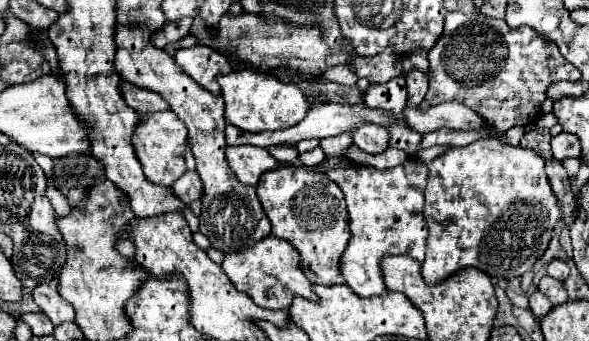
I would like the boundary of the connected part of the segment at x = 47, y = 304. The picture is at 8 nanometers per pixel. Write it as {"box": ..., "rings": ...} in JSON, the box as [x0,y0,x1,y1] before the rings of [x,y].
{"box":[32,278,74,324],"rings":[[[56,278],[36,286],[32,290],[32,298],[40,306],[40,310],[54,324],[60,324],[60,322],[66,322],[66,320],[74,320],[74,308],[66,300],[60,298],[60,294],[58,294],[58,280]]]}

